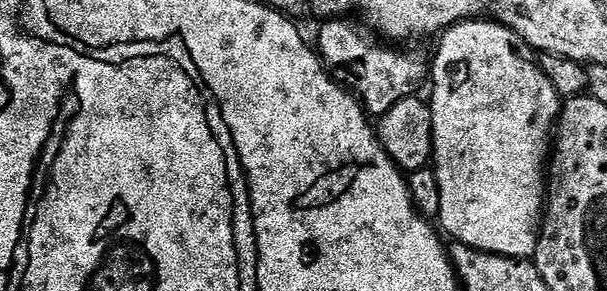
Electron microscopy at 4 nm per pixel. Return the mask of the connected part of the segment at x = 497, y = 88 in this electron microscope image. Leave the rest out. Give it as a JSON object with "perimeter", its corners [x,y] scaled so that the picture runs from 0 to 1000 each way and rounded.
{"perimeter":[[[774,65],[759,72],[735,100],[725,117],[727,158],[720,168],[720,199],[710,210],[710,292],[713,278],[713,333],[707,347],[707,378],[713,385],[713,546],[712,564],[720,588],[723,615],[723,711],[727,742],[723,773],[735,787],[755,842],[783,849],[797,869],[814,869],[824,883],[857,883],[871,890],[885,863],[885,804],[891,794],[891,766],[898,729],[901,687],[901,557],[908,540],[908,474],[914,457],[918,405],[928,357],[919,333],[908,271],[895,258],[881,175],[848,107],[820,79],[817,69],[792,72],[794,65]]]}

